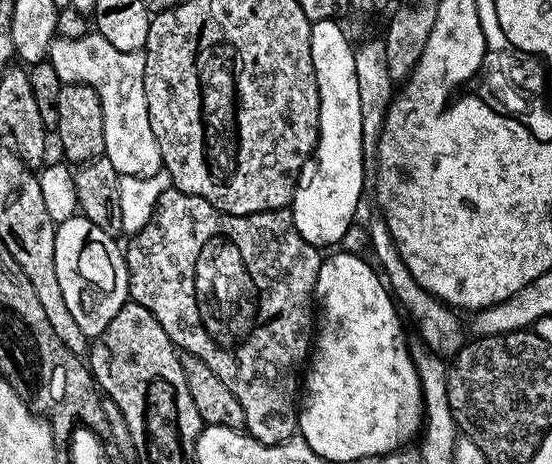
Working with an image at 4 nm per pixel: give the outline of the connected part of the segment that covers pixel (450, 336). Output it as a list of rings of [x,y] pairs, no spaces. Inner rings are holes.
[[[377,216],[377,219],[370,224],[369,242],[373,245],[374,256],[372,255],[372,257],[375,259],[376,265],[379,267],[394,299],[399,303],[400,309],[404,311],[407,318],[407,313],[409,313],[410,320],[417,325],[417,330],[421,333],[418,334],[420,341],[424,342],[435,354],[442,356],[456,354],[467,341],[466,331],[463,329],[462,323],[460,326],[456,318],[458,315],[445,303],[437,299],[435,295],[425,291],[415,280],[415,276],[411,276],[411,272],[407,272],[407,264],[403,264],[403,256],[399,256],[399,248],[393,242],[393,237],[387,228],[384,217]]]

